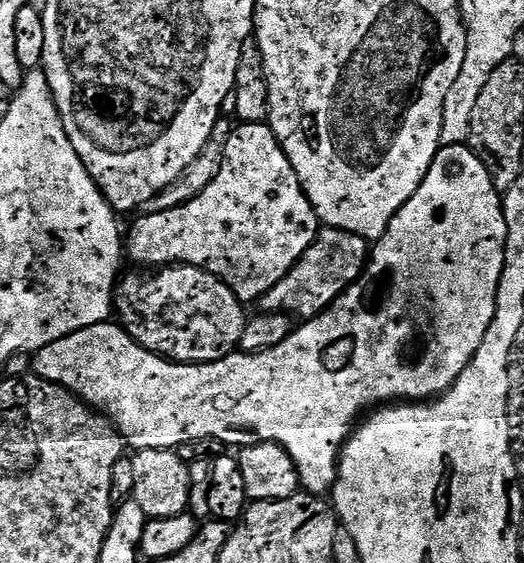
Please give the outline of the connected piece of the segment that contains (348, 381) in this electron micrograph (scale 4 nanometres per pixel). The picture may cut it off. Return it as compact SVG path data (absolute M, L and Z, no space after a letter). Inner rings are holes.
M468 144L446 145L437 150L435 159L415 195L407 199L407 203L397 212L395 219L387 227L387 231L372 246L369 254L369 264L360 279L350 287L335 303L331 303L317 317L302 320L292 333L270 349L258 353L242 353L234 351L223 359L212 361L206 365L182 365L174 363L161 356L160 353L147 351L131 335L125 332L117 323L106 323L87 327L83 331L75 331L47 347L36 350L31 357L31 369L36 376L44 381L62 385L76 393L86 405L99 413L105 414L114 422L118 433L134 450L138 449L172 449L184 446L187 441L212 439L221 442L222 446L237 445L244 447L257 442L272 441L287 451L287 455L294 461L297 468L300 488L306 493L325 495L332 490L337 481L337 462L341 455L341 447L349 439L355 426L362 420L366 411L374 407L384 406L386 403L425 403L436 399L453 385L463 375L463 371L471 363L475 351L483 343L491 323L495 319L497 310L497 292L501 276L505 270L505 244L507 243L507 219L502 194L498 193L487 167L469 148Z

